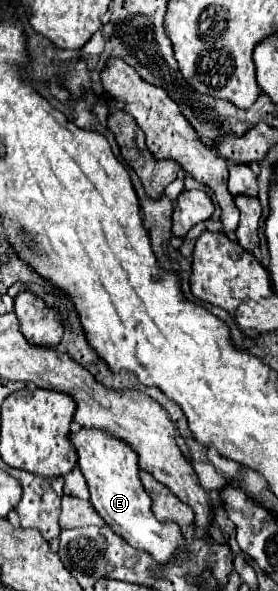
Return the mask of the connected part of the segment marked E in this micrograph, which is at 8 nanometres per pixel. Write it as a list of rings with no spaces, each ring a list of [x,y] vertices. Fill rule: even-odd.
[[[80,429],[70,435],[70,443],[78,453],[78,467],[90,487],[90,501],[98,515],[132,547],[148,551],[158,563],[178,557],[184,537],[176,523],[160,523],[152,513],[152,497],[140,481],[138,453],[132,447],[102,429]]]

